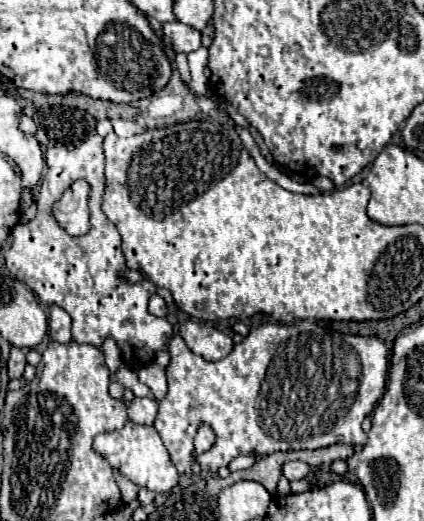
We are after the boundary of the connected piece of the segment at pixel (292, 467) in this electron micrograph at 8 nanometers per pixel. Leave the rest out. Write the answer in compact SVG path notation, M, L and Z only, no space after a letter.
M296 460L296 462L286 462L286 464L282 466L282 476L286 476L290 482L294 482L294 480L306 478L308 470L310 470L310 466L304 464L304 462L298 462L298 460Z

